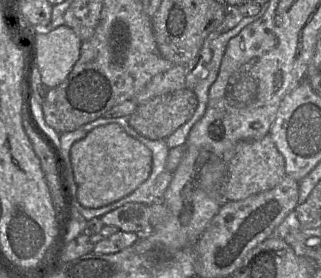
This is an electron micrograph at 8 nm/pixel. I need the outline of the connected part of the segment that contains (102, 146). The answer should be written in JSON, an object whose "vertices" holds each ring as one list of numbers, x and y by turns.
{"vertices":[[116,123,102,125,89,131,83,139,76,141,72,145,71,150,70,150,70,157,71,157,71,162,72,162,74,179,75,179,75,183,77,186,77,199,78,199,78,202,86,208,100,208,100,207,112,204,124,198,125,196,131,194,144,181,147,180,147,178,149,177,151,173,152,165,153,165,153,155,152,155,151,150,147,146,145,146,143,143,141,143,137,139,130,136,120,125]]}

